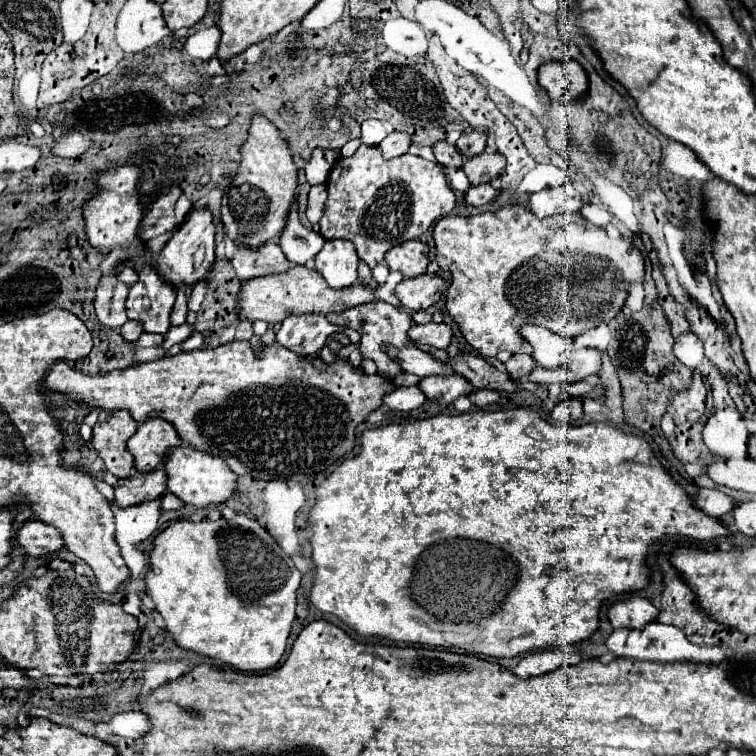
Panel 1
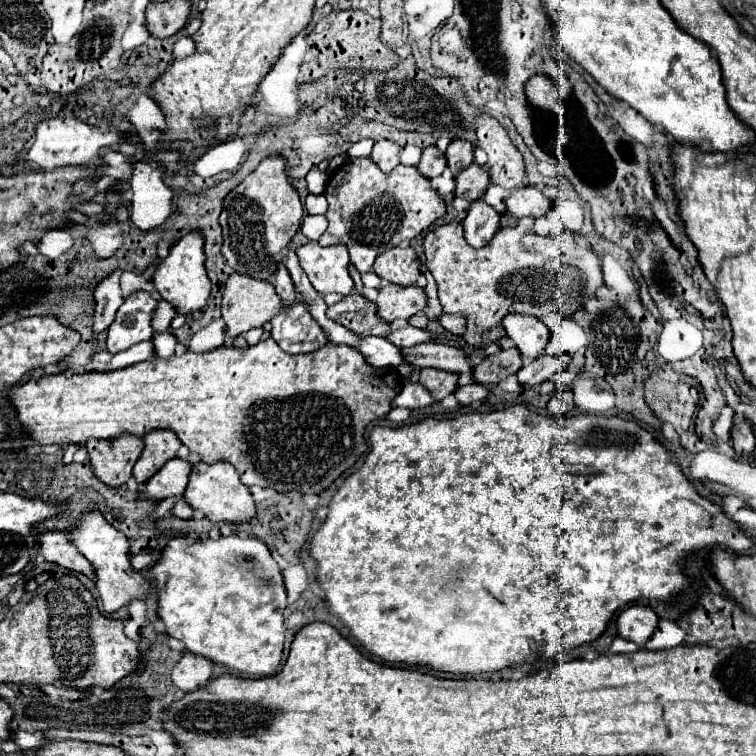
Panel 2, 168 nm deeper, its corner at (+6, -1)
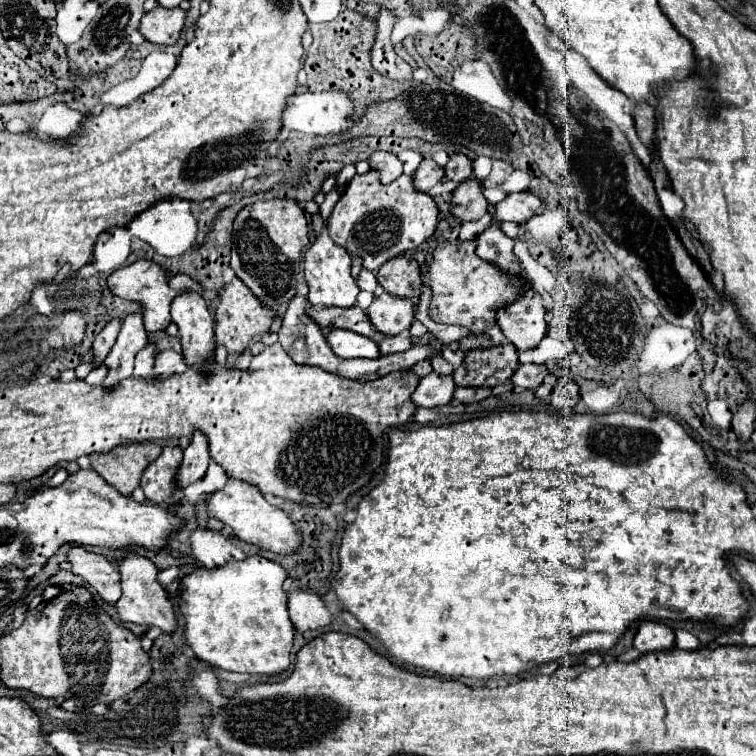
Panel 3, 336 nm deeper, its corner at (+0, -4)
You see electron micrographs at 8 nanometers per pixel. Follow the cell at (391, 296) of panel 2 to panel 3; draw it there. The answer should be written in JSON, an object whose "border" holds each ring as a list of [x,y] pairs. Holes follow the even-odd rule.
{"border":[[[391,294],[377,296],[367,308],[367,316],[377,332],[385,336],[397,336],[407,330],[413,322],[415,308],[409,300],[397,298]]]}

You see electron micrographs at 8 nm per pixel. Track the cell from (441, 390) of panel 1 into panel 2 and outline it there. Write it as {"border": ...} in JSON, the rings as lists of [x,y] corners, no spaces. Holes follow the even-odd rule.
{"border":[[[421,369],[421,375],[419,375],[421,385],[433,395],[435,401],[441,401],[447,395],[451,395],[457,389],[457,379],[459,375],[441,371],[441,369]]]}

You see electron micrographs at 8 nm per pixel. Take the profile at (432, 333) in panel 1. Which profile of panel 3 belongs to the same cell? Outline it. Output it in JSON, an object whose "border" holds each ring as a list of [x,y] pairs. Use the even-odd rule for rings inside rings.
{"border":[[[385,336],[379,344],[381,356],[403,352],[403,350],[409,350],[409,348],[411,348],[411,340],[407,336]]]}

